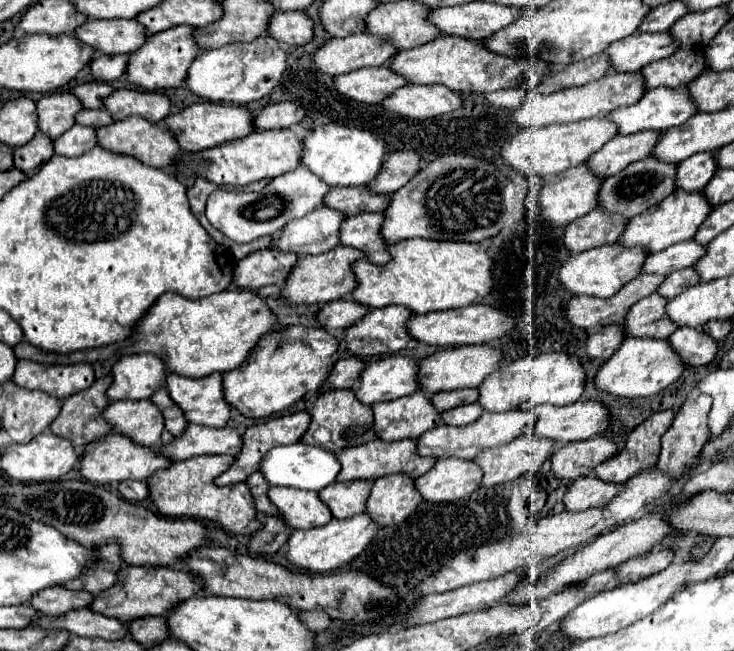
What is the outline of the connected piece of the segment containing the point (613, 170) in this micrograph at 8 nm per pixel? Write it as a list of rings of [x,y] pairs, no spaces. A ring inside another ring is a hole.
[[[639,132],[633,136],[615,136],[601,150],[589,156],[589,170],[597,176],[613,176],[625,168],[625,164],[643,160],[653,150],[659,132]]]

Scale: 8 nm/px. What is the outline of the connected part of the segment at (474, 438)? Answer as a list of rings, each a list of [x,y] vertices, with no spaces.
[[[509,410],[509,412],[483,412],[473,424],[467,424],[465,428],[453,428],[453,426],[435,426],[433,430],[427,430],[423,436],[417,438],[415,452],[419,456],[457,456],[461,460],[471,460],[477,456],[481,448],[495,448],[501,444],[507,444],[523,434],[525,426],[531,426],[535,416],[531,412],[523,410]]]

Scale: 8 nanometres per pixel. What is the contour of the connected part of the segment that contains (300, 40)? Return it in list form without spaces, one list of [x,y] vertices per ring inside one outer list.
[[[275,12],[269,18],[267,36],[289,46],[303,46],[313,36],[313,22],[303,12]]]

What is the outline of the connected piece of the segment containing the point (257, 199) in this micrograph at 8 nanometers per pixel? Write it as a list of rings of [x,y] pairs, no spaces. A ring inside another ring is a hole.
[[[299,166],[291,172],[273,178],[261,192],[215,190],[207,202],[207,218],[227,238],[235,242],[251,242],[255,238],[279,232],[289,220],[301,218],[313,208],[321,206],[327,190],[329,186],[325,182],[317,180],[317,176],[313,176],[307,168]]]

